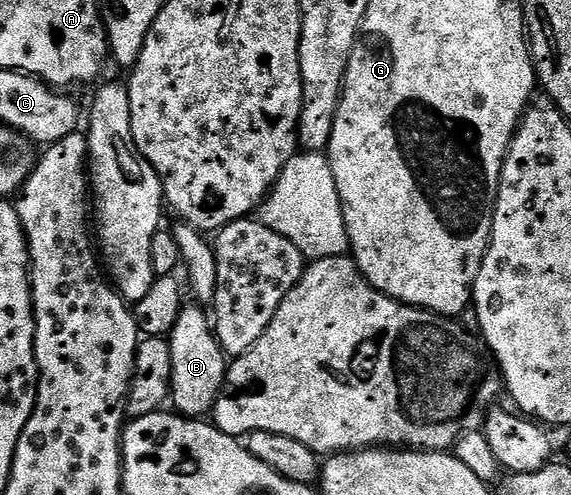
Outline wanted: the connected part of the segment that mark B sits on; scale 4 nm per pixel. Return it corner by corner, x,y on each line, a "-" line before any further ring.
183,305
180,316
176,316
176,324
170,329
168,341
172,348
172,380
170,381
170,398
173,409
177,413
195,420
209,415
214,408
214,401
222,393
222,385
226,383
226,371
228,369
228,359
226,353
220,348
220,344
214,335
212,318
206,314
201,305

